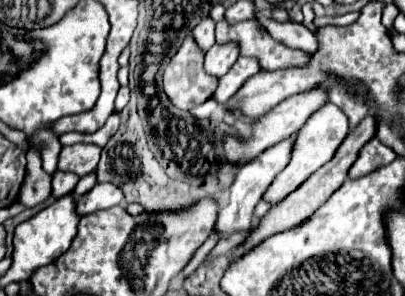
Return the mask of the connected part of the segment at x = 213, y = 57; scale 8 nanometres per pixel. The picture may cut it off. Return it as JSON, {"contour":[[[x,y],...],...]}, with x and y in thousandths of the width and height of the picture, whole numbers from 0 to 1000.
{"contour":[[[568,139],[558,145],[528,145],[528,159],[509,179],[509,206],[504,206],[504,233],[533,260],[548,260],[553,247],[563,247],[563,233],[578,220],[578,206],[593,186],[593,159]]]}

